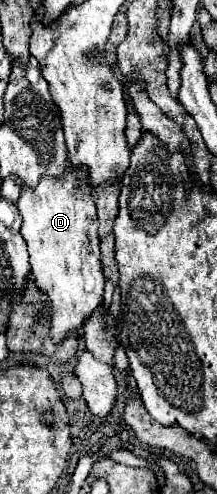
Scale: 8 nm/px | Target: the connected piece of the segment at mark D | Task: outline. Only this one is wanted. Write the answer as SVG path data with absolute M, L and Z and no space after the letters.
M67 167L61 179L43 177L35 189L23 189L17 203L35 285L51 301L49 339L53 343L61 343L71 333L77 333L103 303L105 279L101 279L95 199L93 189L77 187L79 175L85 175L85 169Z

